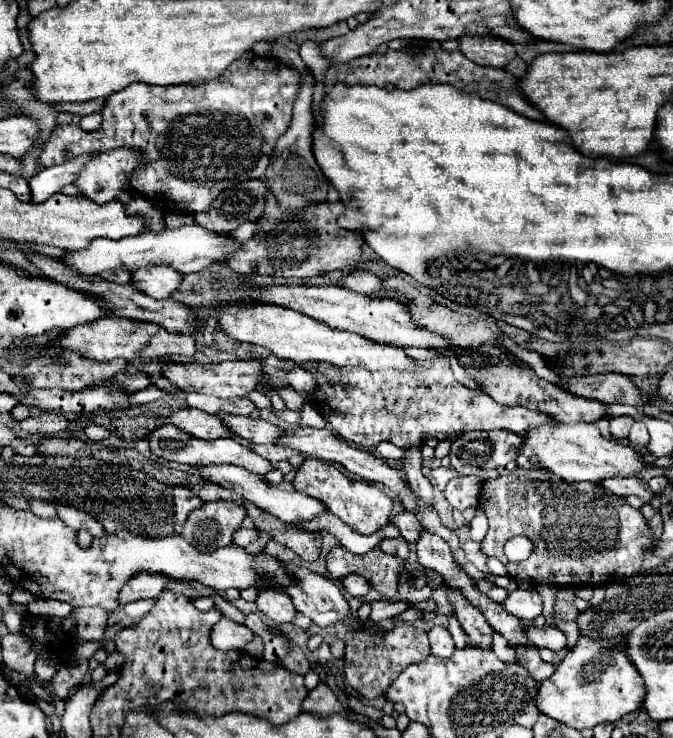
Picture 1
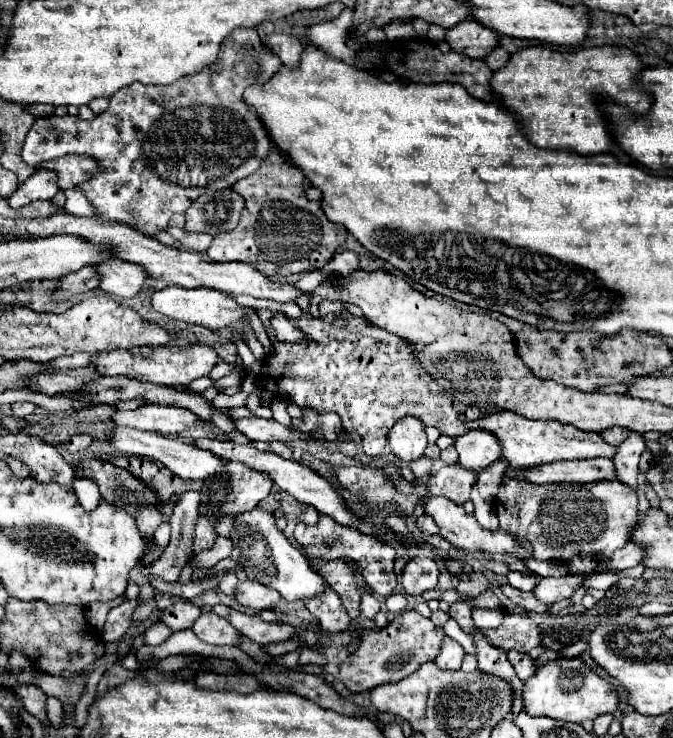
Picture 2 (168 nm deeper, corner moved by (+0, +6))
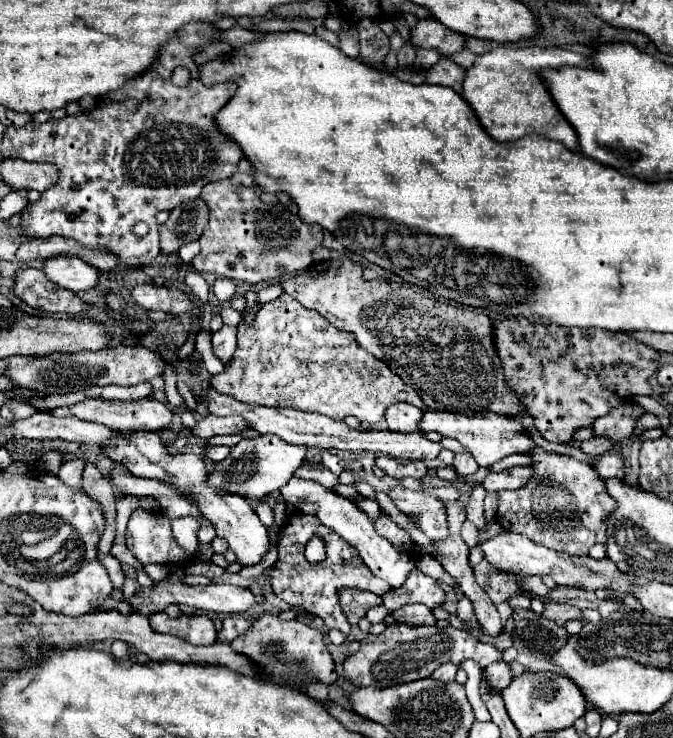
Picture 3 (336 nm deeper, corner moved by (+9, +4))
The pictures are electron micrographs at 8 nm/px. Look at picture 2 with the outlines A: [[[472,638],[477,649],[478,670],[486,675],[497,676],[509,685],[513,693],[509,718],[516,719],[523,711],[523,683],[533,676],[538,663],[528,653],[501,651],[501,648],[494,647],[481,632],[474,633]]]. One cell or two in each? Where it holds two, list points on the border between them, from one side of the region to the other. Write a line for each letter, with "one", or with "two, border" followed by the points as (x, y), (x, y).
A: two, border (506, 653), (505, 655), (514, 672), (523, 682)

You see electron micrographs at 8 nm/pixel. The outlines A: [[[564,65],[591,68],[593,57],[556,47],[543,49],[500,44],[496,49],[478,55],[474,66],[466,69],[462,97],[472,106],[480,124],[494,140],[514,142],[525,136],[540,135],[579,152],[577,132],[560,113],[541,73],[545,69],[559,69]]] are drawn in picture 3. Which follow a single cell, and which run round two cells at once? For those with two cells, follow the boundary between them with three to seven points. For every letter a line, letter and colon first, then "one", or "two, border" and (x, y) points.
A: one

